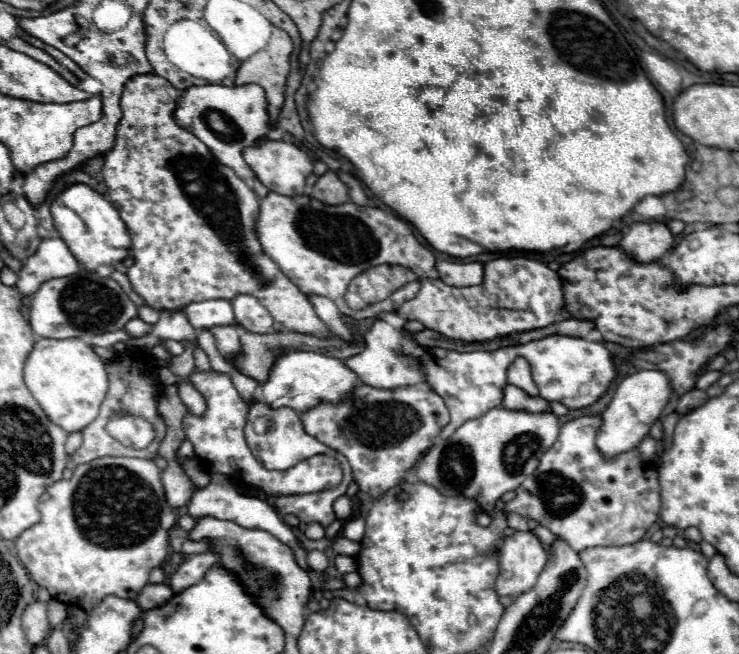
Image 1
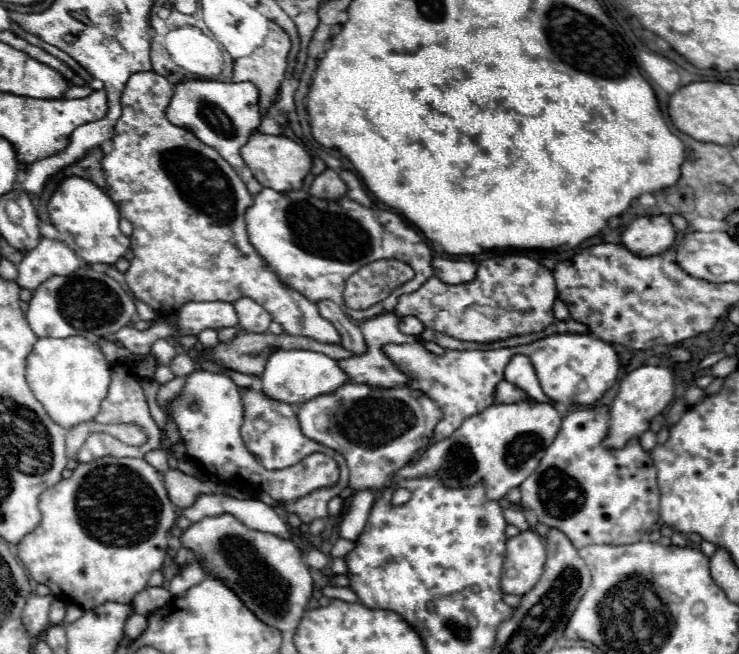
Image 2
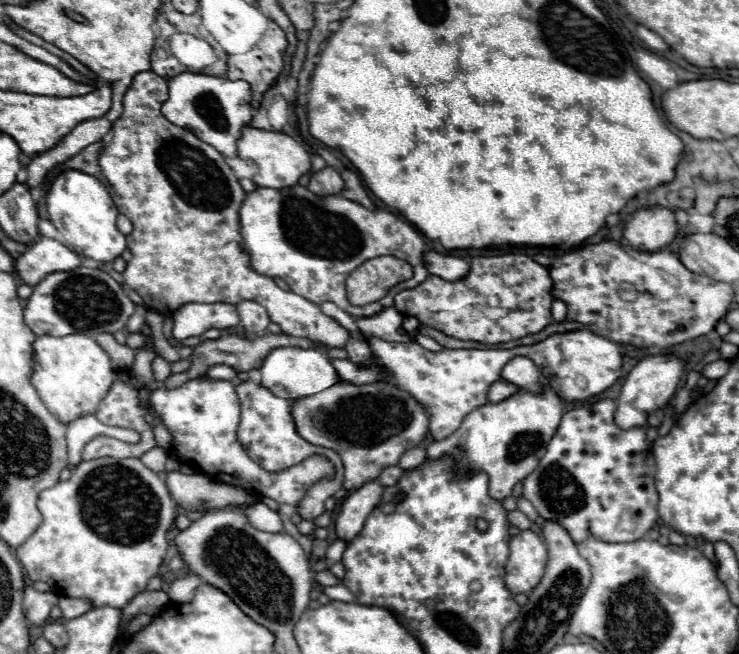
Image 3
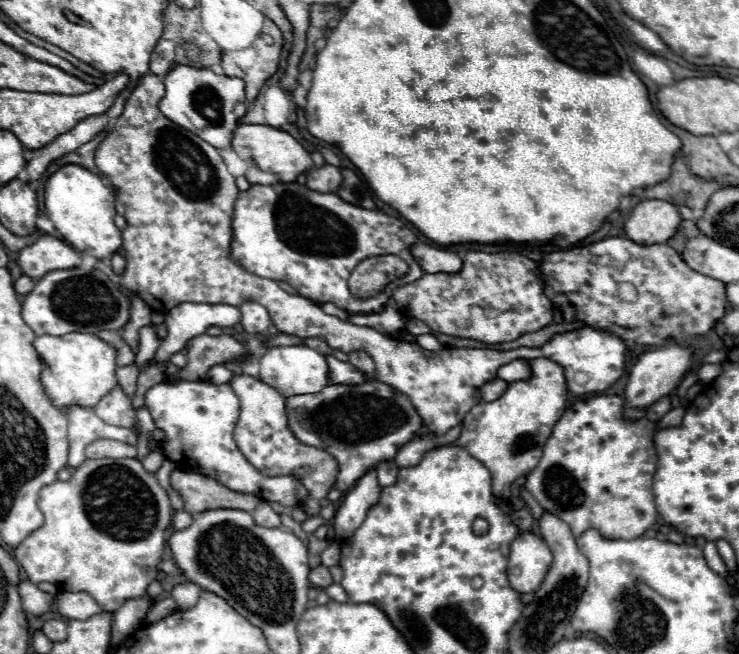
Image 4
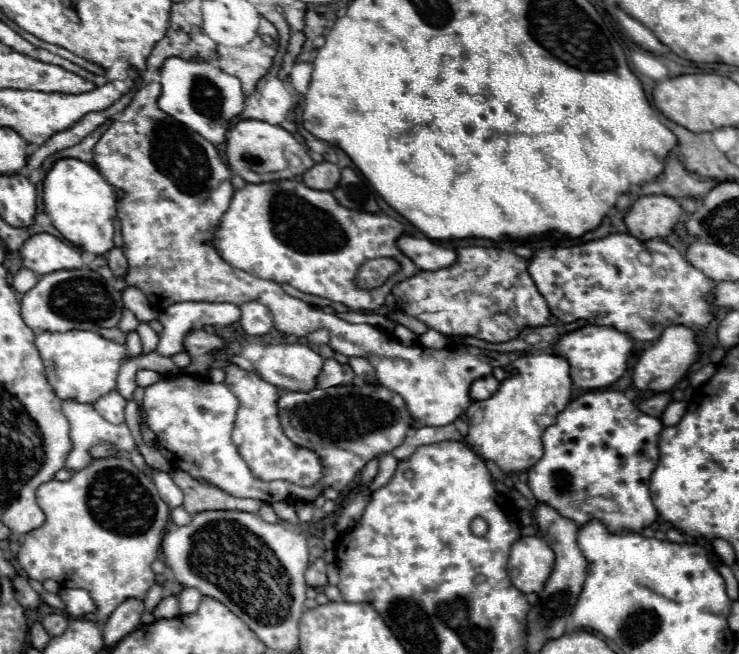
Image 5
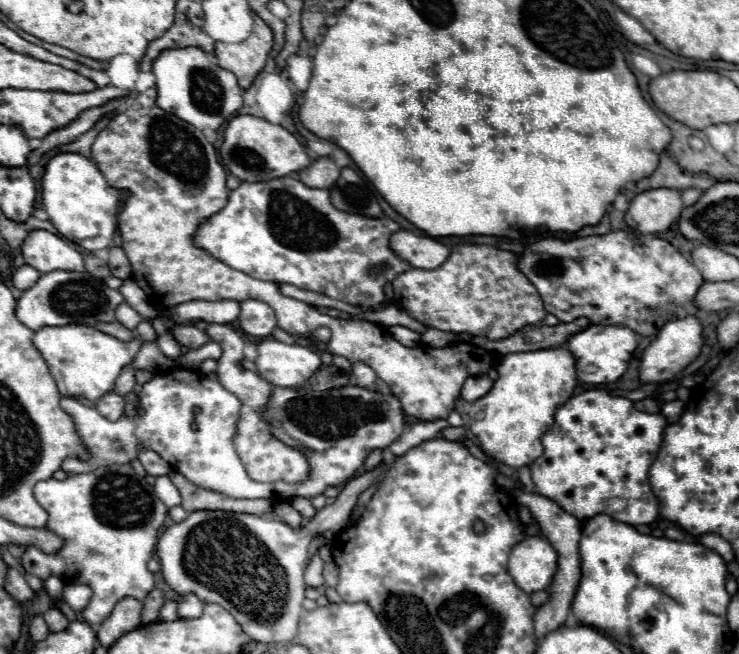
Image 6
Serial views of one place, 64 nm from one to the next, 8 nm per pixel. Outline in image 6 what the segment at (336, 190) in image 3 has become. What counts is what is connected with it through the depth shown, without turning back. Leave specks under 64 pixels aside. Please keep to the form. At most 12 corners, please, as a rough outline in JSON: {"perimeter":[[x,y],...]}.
{"perimeter":[[318,158],[298,176],[310,188],[332,188],[340,170]]}

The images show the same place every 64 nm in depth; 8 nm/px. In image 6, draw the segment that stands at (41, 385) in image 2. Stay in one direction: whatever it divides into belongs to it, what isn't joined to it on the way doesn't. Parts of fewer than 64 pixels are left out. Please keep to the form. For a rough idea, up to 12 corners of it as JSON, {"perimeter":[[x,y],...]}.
{"perimeter":[[82,324],[42,328],[34,346],[62,396],[98,400],[142,340]]}

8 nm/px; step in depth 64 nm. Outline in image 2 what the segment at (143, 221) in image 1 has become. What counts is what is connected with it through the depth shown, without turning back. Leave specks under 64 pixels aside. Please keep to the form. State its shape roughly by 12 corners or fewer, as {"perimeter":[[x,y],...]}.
{"perimeter":[[132,74],[108,196],[134,226],[132,294],[264,304],[338,344],[248,240],[254,196],[166,118],[174,86]]}

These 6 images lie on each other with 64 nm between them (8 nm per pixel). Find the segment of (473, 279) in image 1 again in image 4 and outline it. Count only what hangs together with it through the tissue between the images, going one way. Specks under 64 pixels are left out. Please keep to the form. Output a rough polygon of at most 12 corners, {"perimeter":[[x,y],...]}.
{"perimeter":[[416,244],[412,254],[424,272],[458,274],[458,254]]}

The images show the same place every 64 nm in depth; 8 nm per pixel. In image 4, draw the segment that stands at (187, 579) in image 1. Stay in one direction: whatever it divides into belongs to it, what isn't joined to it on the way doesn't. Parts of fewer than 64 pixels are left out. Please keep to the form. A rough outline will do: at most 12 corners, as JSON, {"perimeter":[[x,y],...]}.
{"perimeter":[[194,582],[176,584],[170,596],[178,608],[196,604],[200,586]]}

